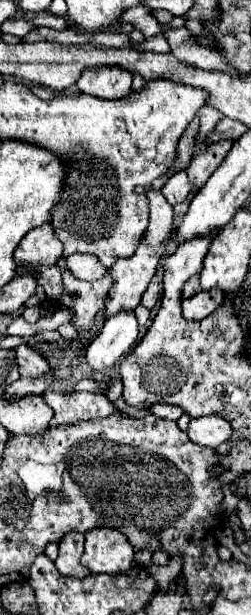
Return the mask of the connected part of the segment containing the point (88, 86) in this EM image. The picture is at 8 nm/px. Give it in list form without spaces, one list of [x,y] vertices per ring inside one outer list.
[[[93,67],[83,71],[77,81],[81,93],[103,97],[103,99],[121,99],[131,93],[131,77],[119,67]]]

